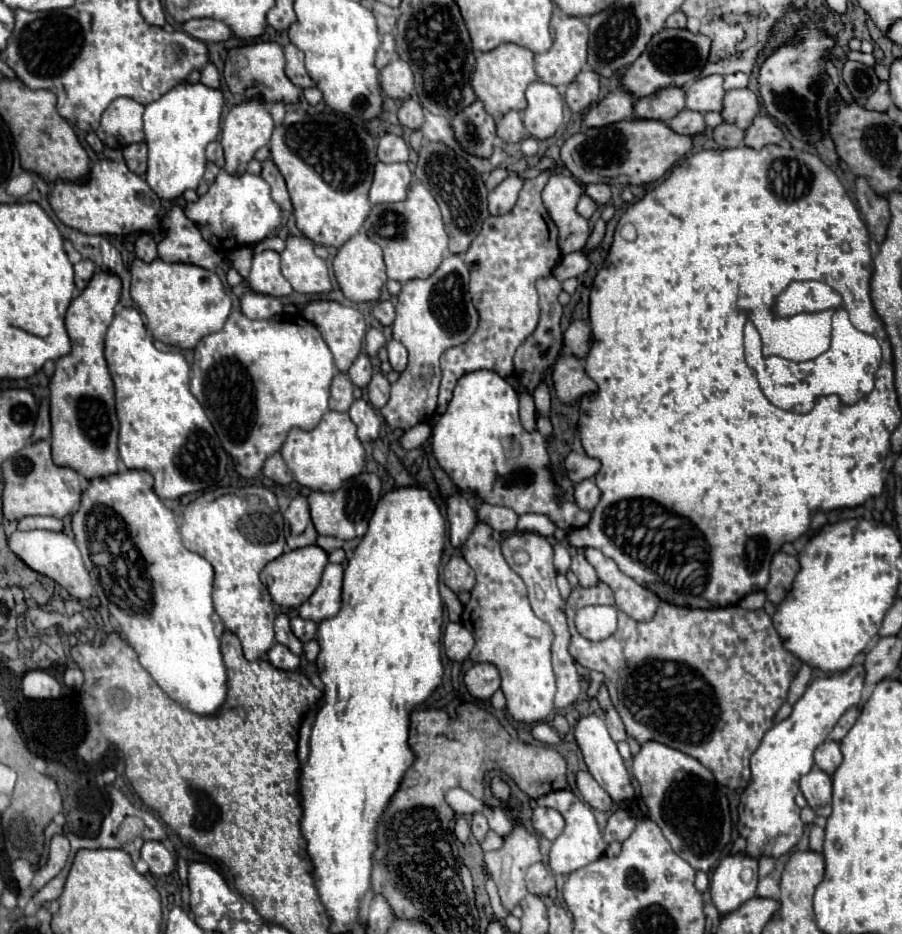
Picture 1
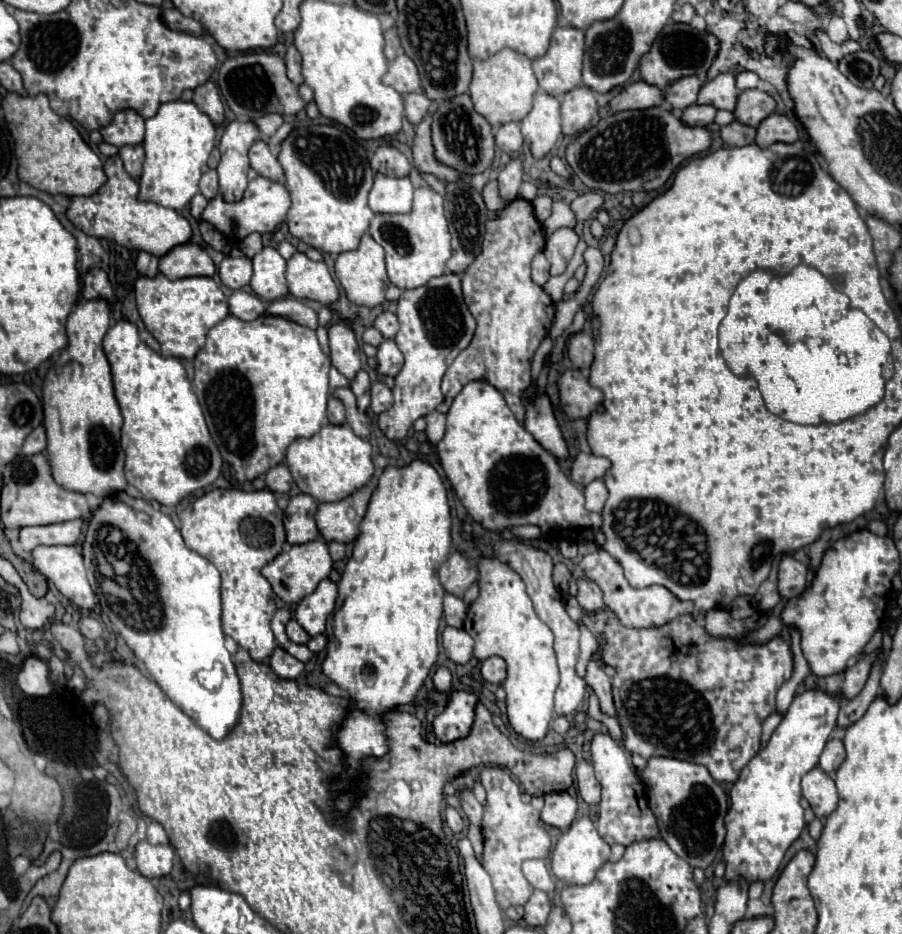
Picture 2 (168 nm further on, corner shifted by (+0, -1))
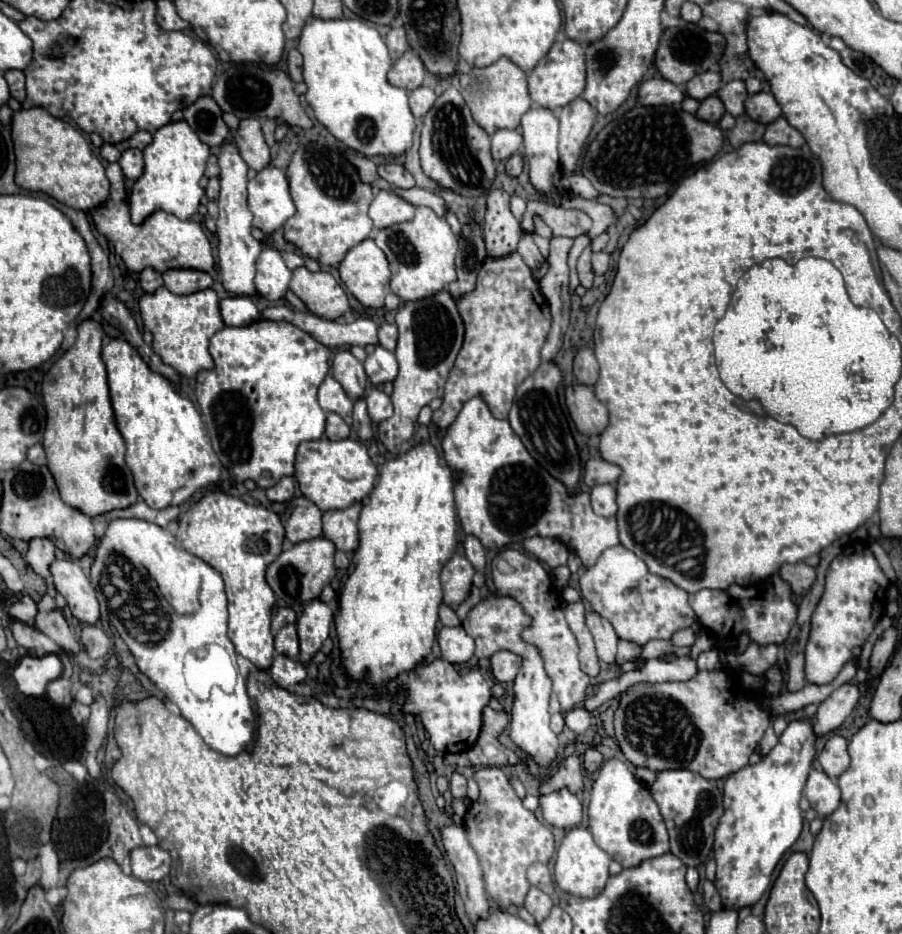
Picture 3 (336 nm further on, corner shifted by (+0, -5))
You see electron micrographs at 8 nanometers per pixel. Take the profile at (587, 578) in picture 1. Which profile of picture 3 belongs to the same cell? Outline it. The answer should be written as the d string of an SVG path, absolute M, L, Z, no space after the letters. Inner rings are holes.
M586 610L586 626L590 628L594 642L596 642L596 650L598 650L598 658L606 664L614 664L616 658L616 644L618 644L618 636L612 628L612 624L608 620L604 620L598 612L594 610Z

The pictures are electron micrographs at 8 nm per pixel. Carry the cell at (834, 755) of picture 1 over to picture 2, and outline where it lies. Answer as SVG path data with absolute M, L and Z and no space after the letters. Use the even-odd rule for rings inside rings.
M830 738L828 744L824 746L824 752L822 752L822 756L820 756L820 764L818 764L818 766L820 766L824 772L828 772L830 776L834 776L836 770L840 768L840 764L844 762L844 756L846 756L846 752L844 752L842 740Z

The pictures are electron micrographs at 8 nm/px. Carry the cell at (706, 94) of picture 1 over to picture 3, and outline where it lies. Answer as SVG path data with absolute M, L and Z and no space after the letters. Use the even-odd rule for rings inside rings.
M732 80L728 84L724 84L716 96L722 100L722 104L726 106L726 112L732 116L740 116L744 112L744 100L748 96L744 82L742 80Z

